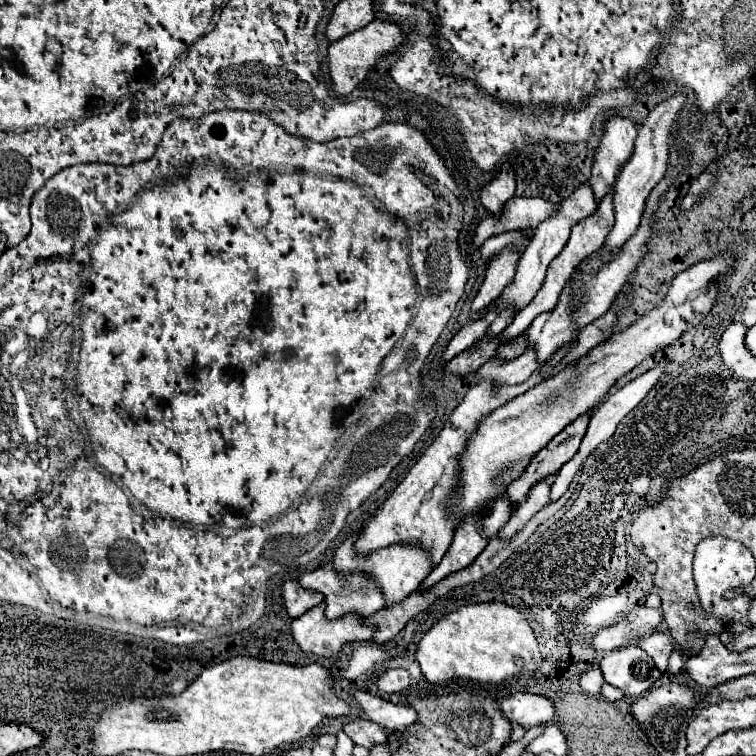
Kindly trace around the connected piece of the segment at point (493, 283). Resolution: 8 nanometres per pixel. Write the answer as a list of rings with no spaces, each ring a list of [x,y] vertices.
[[[503,251],[501,255],[495,255],[495,259],[487,267],[485,281],[471,303],[473,313],[489,307],[499,297],[499,291],[503,291],[503,287],[511,283],[519,257],[521,255],[515,255],[515,251]]]

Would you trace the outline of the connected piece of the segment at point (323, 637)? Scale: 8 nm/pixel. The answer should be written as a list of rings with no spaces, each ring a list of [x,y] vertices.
[[[321,603],[291,623],[291,635],[303,653],[335,657],[343,645],[371,639],[371,627],[363,627],[363,621],[335,619],[335,623],[327,623],[327,619],[323,619]]]

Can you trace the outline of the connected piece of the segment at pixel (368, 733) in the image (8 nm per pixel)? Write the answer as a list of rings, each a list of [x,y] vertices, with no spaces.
[[[367,719],[347,721],[345,723],[345,733],[351,737],[351,741],[355,745],[363,745],[367,749],[371,749],[375,745],[385,745],[387,743],[387,733],[379,725],[371,723]]]

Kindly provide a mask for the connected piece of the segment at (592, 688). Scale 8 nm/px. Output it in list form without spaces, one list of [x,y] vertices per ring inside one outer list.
[[[591,669],[591,671],[587,671],[587,673],[583,673],[583,675],[579,677],[579,685],[583,687],[583,691],[587,691],[587,693],[591,693],[591,695],[601,693],[603,683],[605,683],[605,679],[603,679],[601,669]]]

